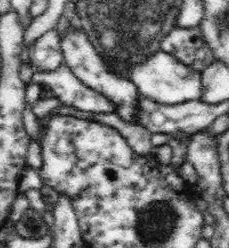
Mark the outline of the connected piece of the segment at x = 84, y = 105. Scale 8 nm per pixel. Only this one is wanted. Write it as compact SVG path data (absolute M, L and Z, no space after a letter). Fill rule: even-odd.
M65 62L51 72L35 71L26 86L49 86L62 107L72 107L87 113L116 113L115 105L104 94L85 86Z

